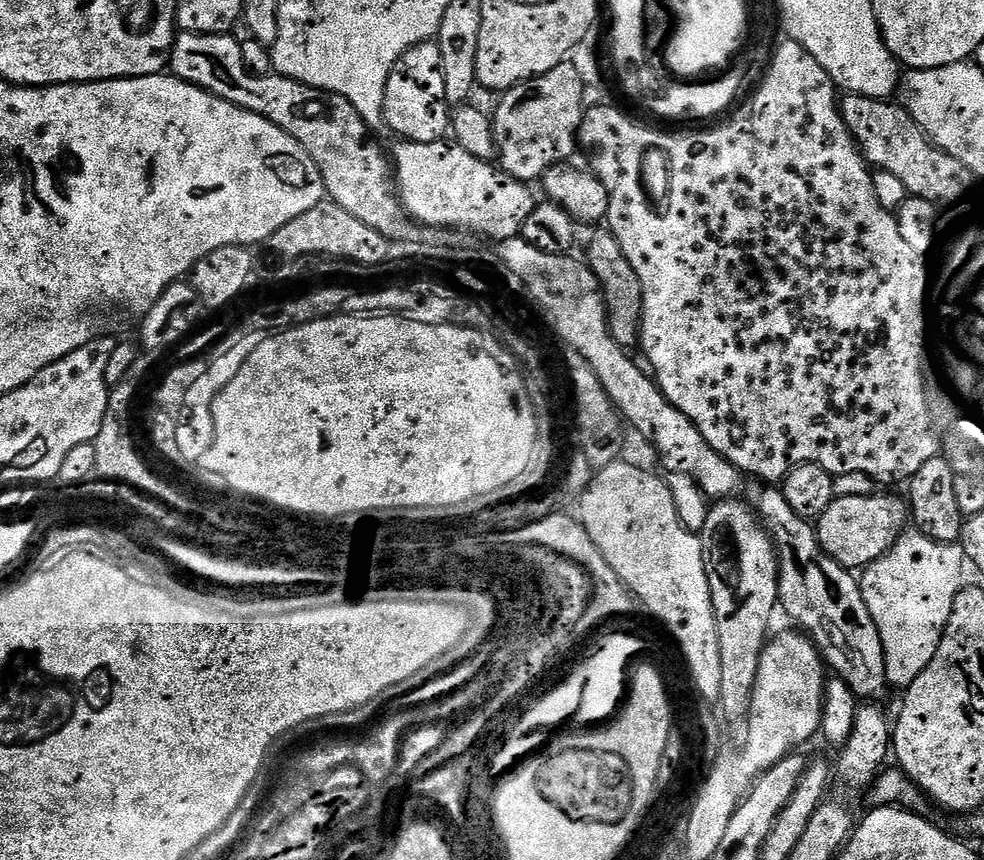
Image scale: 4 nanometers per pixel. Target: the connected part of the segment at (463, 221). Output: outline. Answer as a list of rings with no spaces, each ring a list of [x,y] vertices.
[[[447,139],[438,142],[400,140],[393,146],[392,152],[390,148],[390,163],[394,169],[394,183],[400,204],[417,225],[423,220],[429,220],[435,224],[445,225],[449,230],[465,228],[468,232],[489,236],[492,242],[512,242],[521,235],[523,224],[538,205],[537,198],[532,197],[532,192],[528,189],[531,187],[525,181],[514,178],[495,163],[474,158],[474,154],[466,154],[462,146]]]

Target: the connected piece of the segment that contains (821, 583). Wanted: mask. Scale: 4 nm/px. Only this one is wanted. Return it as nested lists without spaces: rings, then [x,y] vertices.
[[[756,482],[749,484],[752,485],[748,488],[748,496],[746,495],[747,503],[758,513],[764,531],[772,537],[772,545],[776,548],[776,595],[779,607],[782,612],[784,608],[785,614],[797,624],[793,625],[811,639],[825,665],[831,671],[832,668],[836,671],[833,673],[850,686],[850,690],[857,698],[864,702],[879,701],[878,698],[883,694],[884,688],[889,687],[888,675],[880,635],[874,626],[874,620],[870,618],[870,610],[866,610],[859,579],[823,552],[816,537],[815,527],[798,514],[794,514],[794,510],[790,510],[779,487],[761,487]]]

